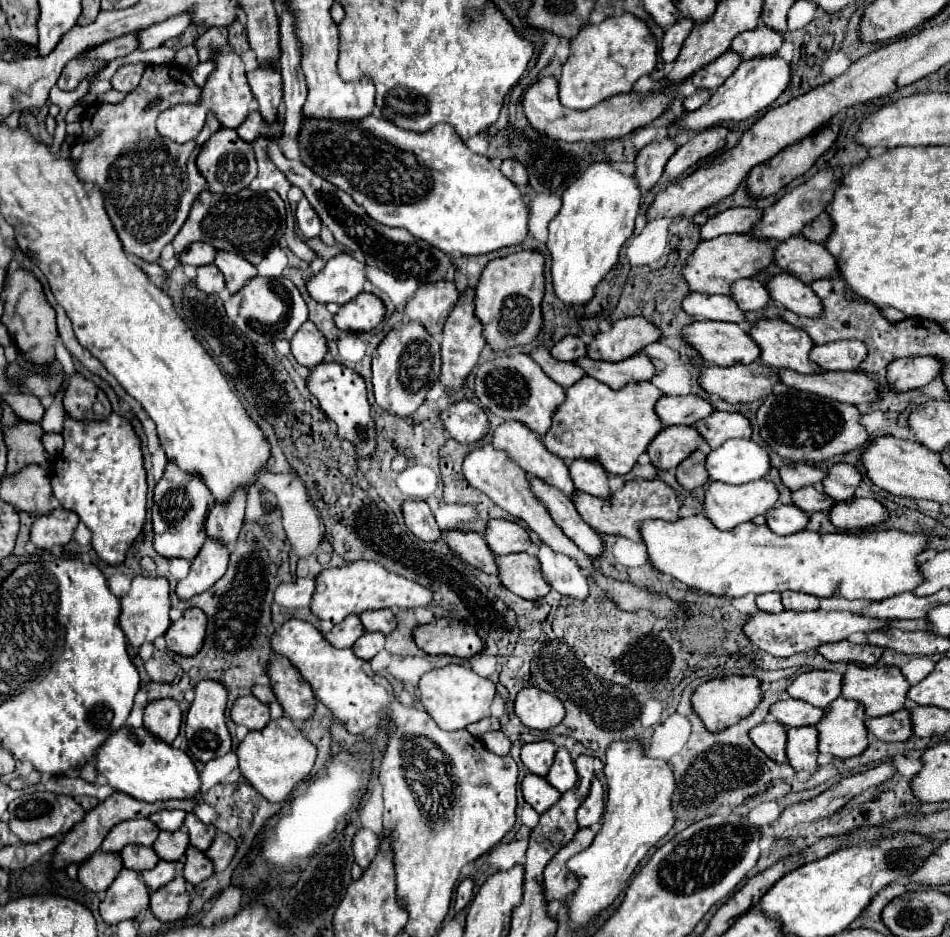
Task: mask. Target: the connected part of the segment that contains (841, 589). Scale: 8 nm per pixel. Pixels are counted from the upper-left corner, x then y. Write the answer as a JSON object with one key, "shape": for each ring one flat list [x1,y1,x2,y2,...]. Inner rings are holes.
{"shape":[[694,515,678,521,642,521,642,541,648,549,648,561,660,573,666,573,684,585,722,597,742,597,748,593,760,595,770,591,800,591,814,597,842,597,842,599,866,599,884,601,894,595,914,591,922,585,922,571,918,555,926,549,926,535,904,533,896,529,874,529,858,533,814,533,798,531,794,535,776,535,768,525,742,523,732,531,718,531,704,515]]}

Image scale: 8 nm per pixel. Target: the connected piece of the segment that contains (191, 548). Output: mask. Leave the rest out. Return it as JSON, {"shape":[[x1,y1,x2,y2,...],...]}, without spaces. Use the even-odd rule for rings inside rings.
{"shape":[[168,461,162,479,156,483,152,507,154,549,162,557,184,557,192,561,206,539,206,533,202,533,202,525,206,521,210,505,214,505,214,497,210,489,206,489,202,477,196,475,198,473,178,471,178,465,174,465,174,461]]}

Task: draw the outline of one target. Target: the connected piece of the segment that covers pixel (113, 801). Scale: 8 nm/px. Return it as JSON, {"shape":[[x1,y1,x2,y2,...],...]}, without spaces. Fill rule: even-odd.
{"shape":[[114,791,108,799,100,801,92,811,88,811,86,817,84,817,84,821,80,821,70,833,64,835,62,843,60,843,58,849,56,849,52,867,54,867,54,869,64,869,64,867,70,865,70,863,82,863,82,861,86,861,86,859,100,847,100,843,104,841,106,833,108,833,114,825,118,825,118,823,122,823,122,821,126,821,126,819,142,819,142,817,150,817,150,813,156,813,156,811,162,811,162,809,176,809,176,807,190,813,190,811,194,811,194,807,196,807,196,799,190,799,190,801,144,803,144,801,132,799,130,795,124,795,124,793]]}

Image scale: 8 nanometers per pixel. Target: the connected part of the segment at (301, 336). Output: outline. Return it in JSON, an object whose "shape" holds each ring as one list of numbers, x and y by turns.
{"shape":[[306,321,290,339,290,351,300,365,314,367,324,361,326,339,312,321]]}

